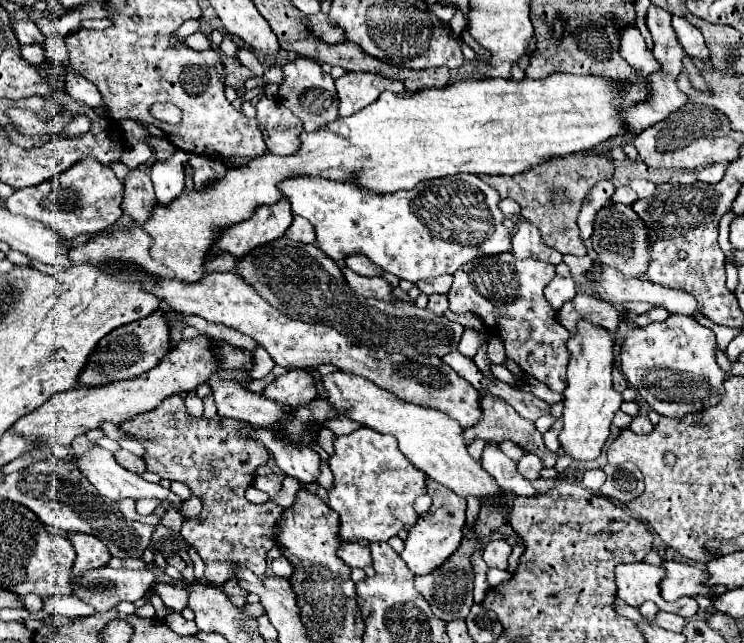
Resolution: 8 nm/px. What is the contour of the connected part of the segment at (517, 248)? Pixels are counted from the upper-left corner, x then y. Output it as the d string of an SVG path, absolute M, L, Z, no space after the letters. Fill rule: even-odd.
M514 214L514 216L518 218L518 230L512 236L512 252L516 258L536 258L548 264L562 262L562 254L556 252L554 248L548 248L542 242L538 228L528 224L526 218L522 218L522 214Z

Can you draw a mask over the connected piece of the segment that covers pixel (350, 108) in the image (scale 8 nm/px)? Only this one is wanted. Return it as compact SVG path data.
M346 72L336 80L336 90L340 98L340 116L352 116L378 100L384 90L404 92L404 82L372 72Z

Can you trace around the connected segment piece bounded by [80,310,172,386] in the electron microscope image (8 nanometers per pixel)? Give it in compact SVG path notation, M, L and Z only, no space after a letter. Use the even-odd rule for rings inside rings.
M156 310L154 314L146 316L144 320L132 322L130 326L120 326L118 330L112 330L106 338L102 338L92 352L84 372L80 374L82 386L102 386L114 380L134 378L138 374L144 374L152 370L168 352L170 352L170 324L166 320L164 310Z

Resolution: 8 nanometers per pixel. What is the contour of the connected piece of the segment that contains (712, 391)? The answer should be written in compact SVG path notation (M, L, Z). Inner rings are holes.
M674 314L674 316L668 316L664 322L654 322L644 328L628 330L620 350L620 370L630 382L630 388L634 388L652 406L652 410L656 410L662 416L678 418L688 412L714 406L722 398L724 394L722 382L726 374L718 368L714 360L714 348L716 348L716 338L710 328L694 322L694 318Z

